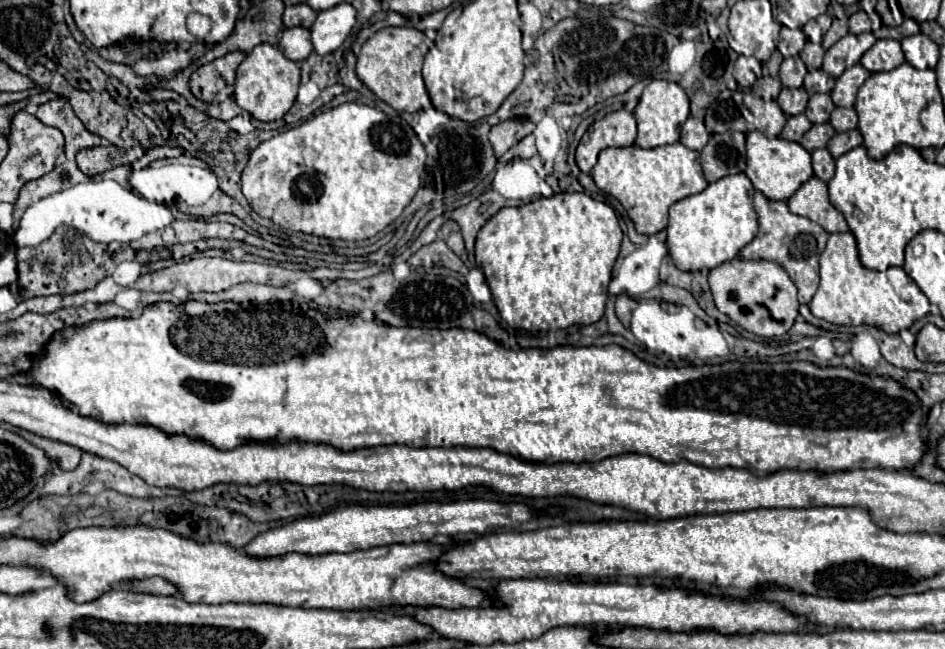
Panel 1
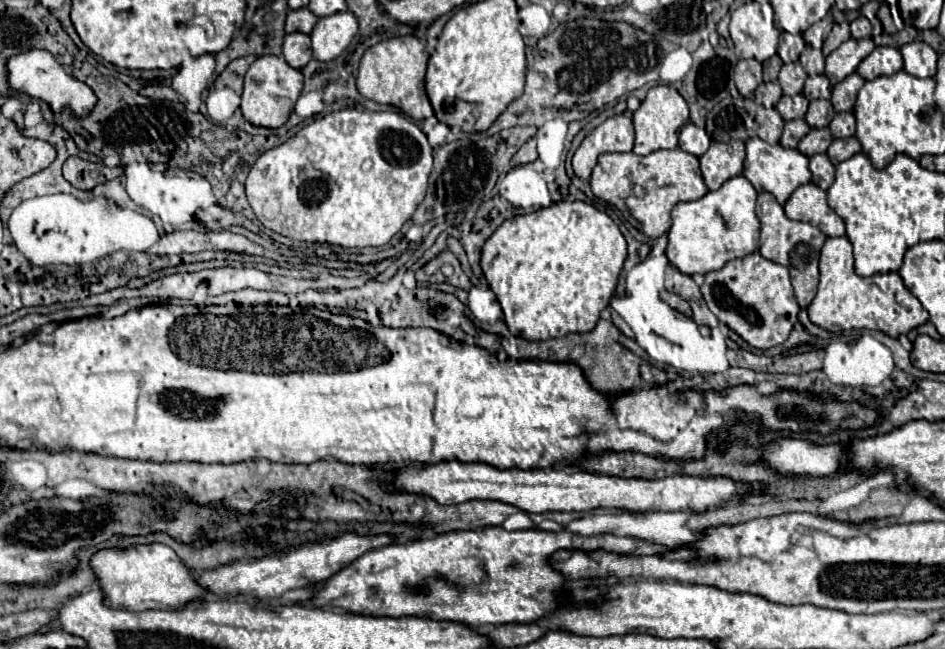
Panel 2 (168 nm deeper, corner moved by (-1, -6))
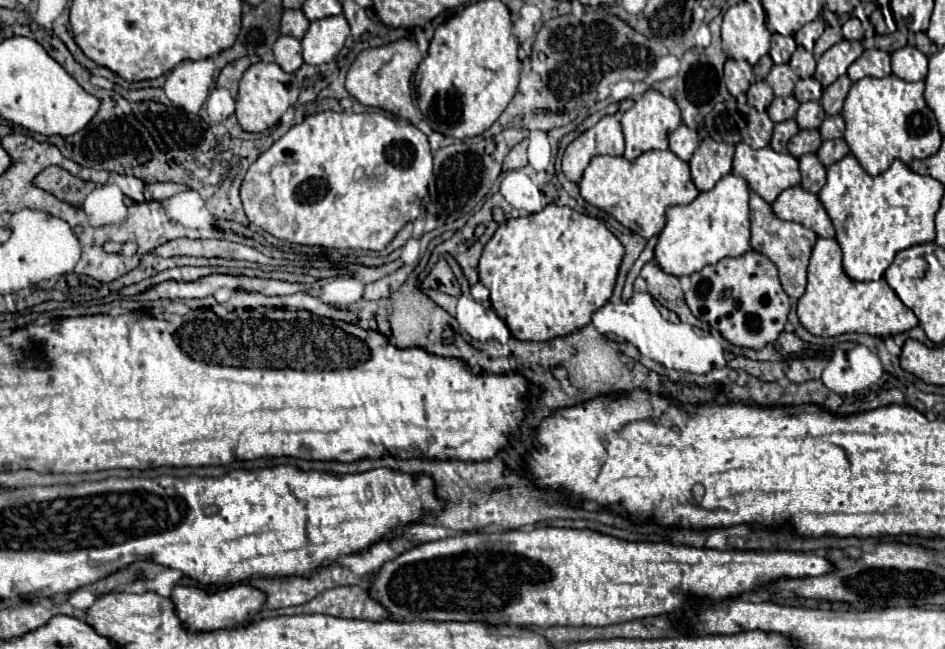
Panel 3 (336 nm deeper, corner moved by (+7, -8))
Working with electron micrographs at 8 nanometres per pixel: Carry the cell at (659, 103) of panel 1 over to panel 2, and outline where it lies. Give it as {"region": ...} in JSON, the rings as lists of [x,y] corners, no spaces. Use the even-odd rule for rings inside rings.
{"region":[[[653,86],[647,92],[647,98],[641,102],[641,106],[633,114],[635,124],[635,148],[633,152],[639,156],[647,156],[655,150],[663,148],[675,148],[679,140],[679,130],[689,122],[689,108],[683,96],[671,88],[671,86]]]}

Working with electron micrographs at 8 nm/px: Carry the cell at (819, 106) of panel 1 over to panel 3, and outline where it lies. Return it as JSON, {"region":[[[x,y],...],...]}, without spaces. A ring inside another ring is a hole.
{"region":[[[805,102],[799,106],[795,120],[801,130],[813,130],[821,126],[821,122],[825,120],[825,112],[819,102]]]}

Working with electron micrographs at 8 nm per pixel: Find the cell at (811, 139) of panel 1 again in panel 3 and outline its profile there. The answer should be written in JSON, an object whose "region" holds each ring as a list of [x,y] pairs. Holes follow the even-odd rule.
{"region":[[[799,130],[791,140],[789,140],[789,152],[791,156],[799,158],[803,154],[809,154],[809,152],[815,152],[819,146],[821,146],[821,136],[819,136],[819,130]]]}

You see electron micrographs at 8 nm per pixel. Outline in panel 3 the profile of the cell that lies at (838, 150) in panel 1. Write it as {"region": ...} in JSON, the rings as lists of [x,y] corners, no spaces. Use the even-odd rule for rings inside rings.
{"region":[[[825,140],[823,144],[821,144],[821,148],[817,150],[817,156],[819,156],[819,160],[823,162],[823,166],[831,166],[831,164],[835,164],[837,160],[841,160],[843,156],[847,156],[849,154],[849,146],[847,146],[847,142],[845,140]]]}

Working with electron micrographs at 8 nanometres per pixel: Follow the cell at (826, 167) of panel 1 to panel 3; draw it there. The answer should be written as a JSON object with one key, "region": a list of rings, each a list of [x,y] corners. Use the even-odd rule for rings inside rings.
{"region":[[[805,154],[799,158],[799,172],[801,172],[801,188],[817,194],[827,178],[825,178],[825,166],[819,162],[815,154]]]}

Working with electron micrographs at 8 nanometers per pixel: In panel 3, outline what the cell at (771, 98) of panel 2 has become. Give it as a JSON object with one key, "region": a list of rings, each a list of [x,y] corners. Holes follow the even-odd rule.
{"region":[[[755,82],[746,95],[748,104],[759,112],[766,111],[774,99],[773,91],[766,82]]]}

